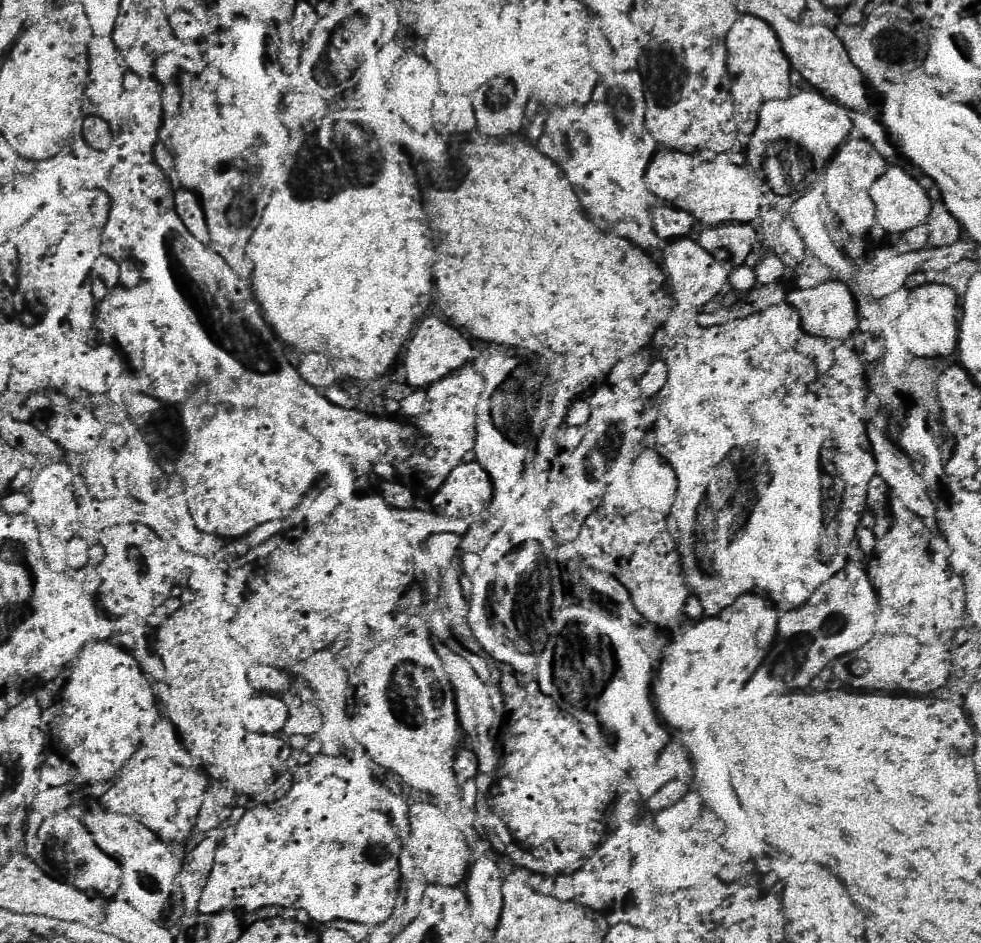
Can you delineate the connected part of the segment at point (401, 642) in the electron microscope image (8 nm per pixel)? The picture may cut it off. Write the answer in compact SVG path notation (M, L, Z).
M407 634L393 642L375 646L361 662L361 684L355 690L355 704L349 708L353 732L357 742L381 768L395 772L409 788L427 794L455 795L460 789L456 775L449 763L449 753L454 756L461 741L459 714L455 704L455 690L443 670L443 662L429 638Z

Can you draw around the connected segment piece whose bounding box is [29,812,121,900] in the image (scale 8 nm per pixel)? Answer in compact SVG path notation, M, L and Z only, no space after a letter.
M57 812L57 816L45 818L37 832L37 844L29 850L29 858L53 880L75 884L79 892L85 892L89 896L99 894L109 900L119 892L119 864L101 852L81 820L67 816L65 812Z

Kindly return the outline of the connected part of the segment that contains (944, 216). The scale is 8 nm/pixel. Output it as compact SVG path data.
M939 200L933 202L925 224L929 228L929 246L945 246L955 242L959 230L957 220L945 210L945 206Z

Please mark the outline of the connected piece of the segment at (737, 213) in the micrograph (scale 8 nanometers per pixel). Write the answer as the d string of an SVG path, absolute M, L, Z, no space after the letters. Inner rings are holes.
M721 156L711 162L701 162L693 168L693 178L689 190L683 196L687 210L703 220L705 224L725 224L725 222L751 222L759 212L759 186L749 178L743 166L729 164Z

